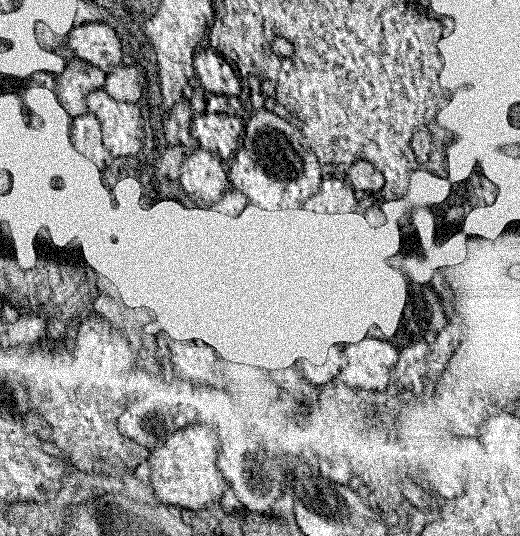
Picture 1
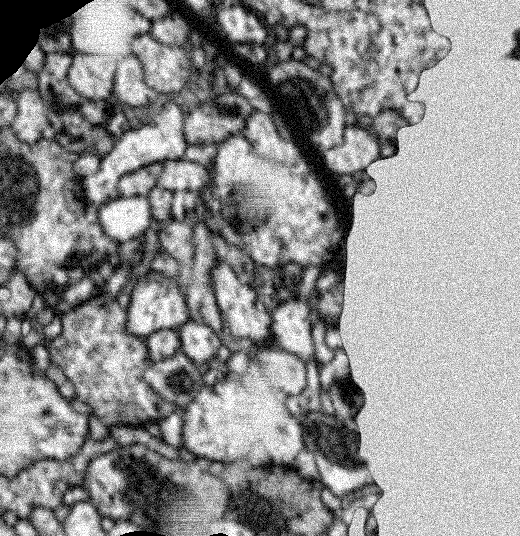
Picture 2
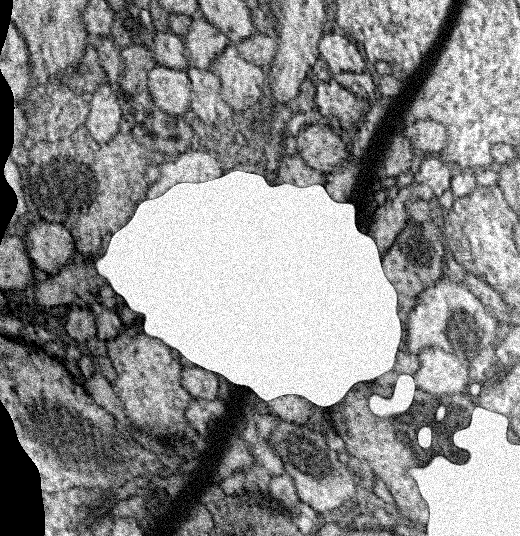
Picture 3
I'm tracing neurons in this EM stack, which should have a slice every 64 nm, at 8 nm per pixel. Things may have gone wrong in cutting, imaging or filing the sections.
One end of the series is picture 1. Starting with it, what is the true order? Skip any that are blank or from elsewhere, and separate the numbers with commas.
1, 2, 3

